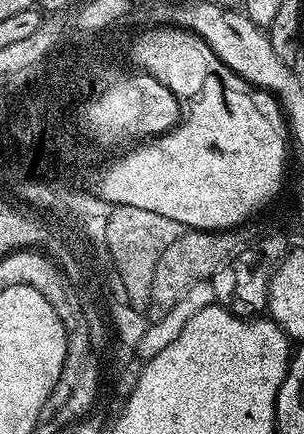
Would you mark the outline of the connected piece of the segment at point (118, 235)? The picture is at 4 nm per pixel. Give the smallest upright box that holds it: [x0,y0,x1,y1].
[106,204,185,312]

